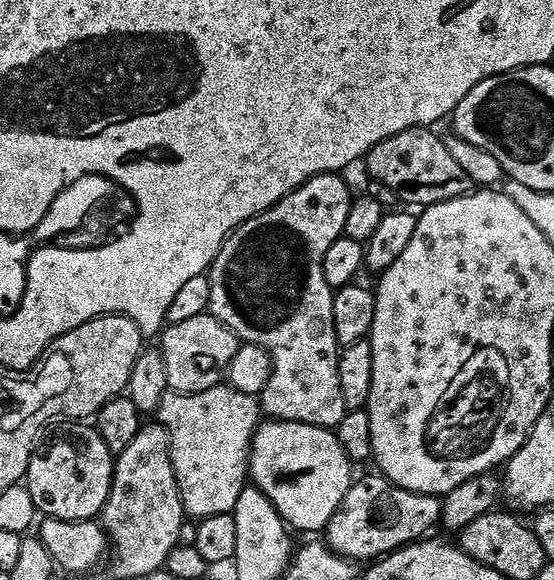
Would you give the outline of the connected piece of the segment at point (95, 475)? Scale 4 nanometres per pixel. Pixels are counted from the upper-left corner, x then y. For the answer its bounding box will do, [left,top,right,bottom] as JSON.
[27,423,115,521]

